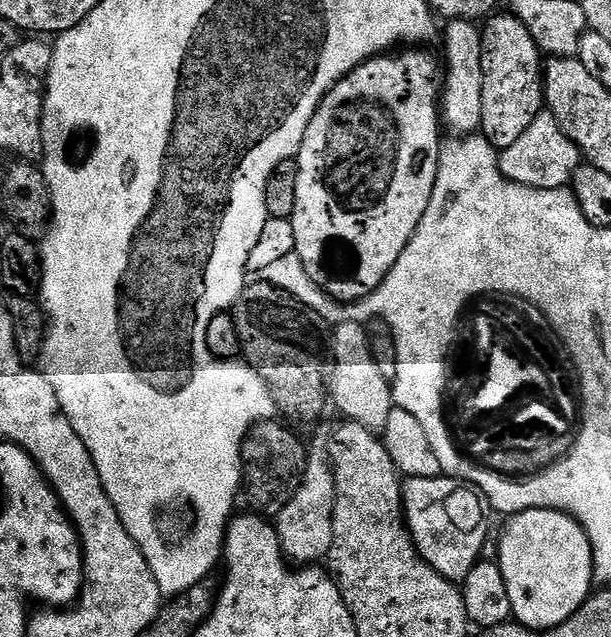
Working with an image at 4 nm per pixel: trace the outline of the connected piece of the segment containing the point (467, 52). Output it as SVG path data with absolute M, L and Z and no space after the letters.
M452 19L445 24L446 59L444 55L444 88L440 93L440 119L458 137L473 135L481 128L484 105L484 73L482 72L482 32L477 22Z

